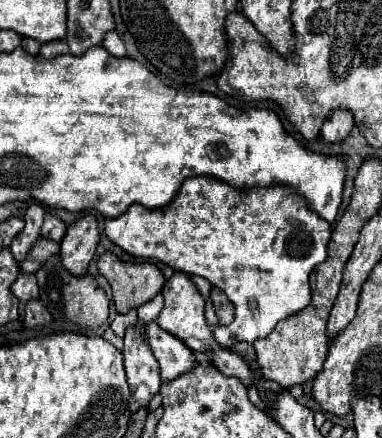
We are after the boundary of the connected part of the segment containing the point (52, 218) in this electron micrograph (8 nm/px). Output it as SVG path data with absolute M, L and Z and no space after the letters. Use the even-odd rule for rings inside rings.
M46 213L46 215L44 215L42 233L44 233L44 237L60 243L62 237L64 237L64 233L66 233L66 223L64 223L60 217L56 217L56 215L52 215L52 213Z

